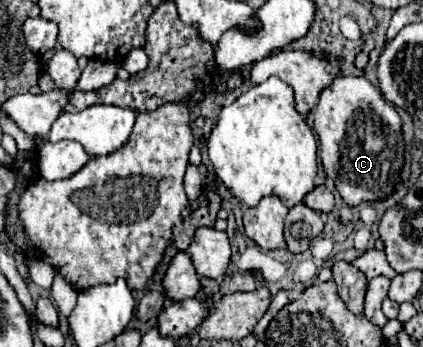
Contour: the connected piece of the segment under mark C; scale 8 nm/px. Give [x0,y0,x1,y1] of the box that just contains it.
[312,76,404,206]

